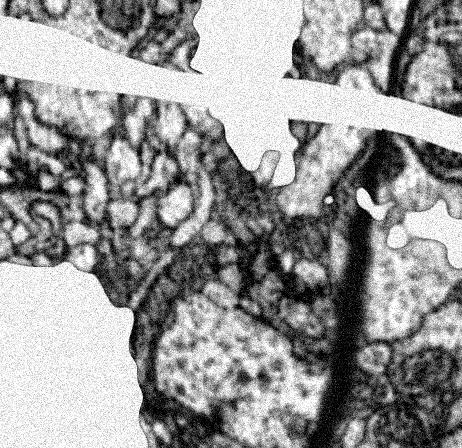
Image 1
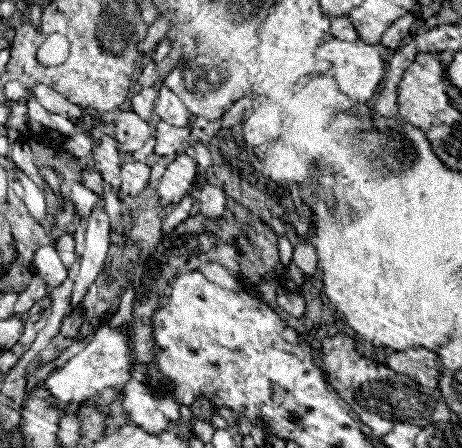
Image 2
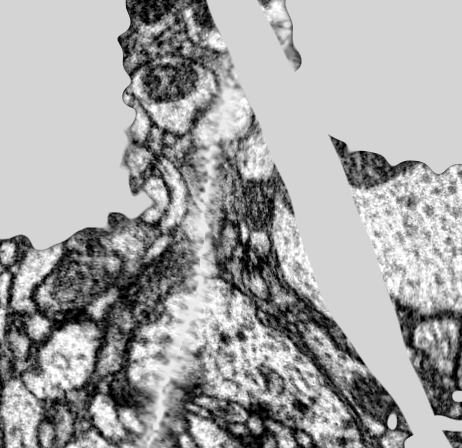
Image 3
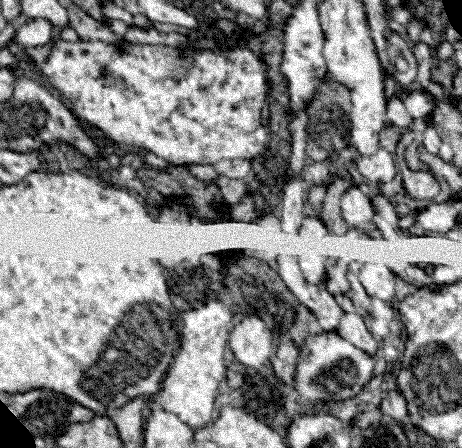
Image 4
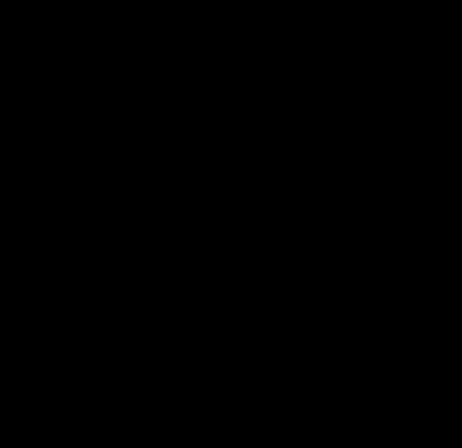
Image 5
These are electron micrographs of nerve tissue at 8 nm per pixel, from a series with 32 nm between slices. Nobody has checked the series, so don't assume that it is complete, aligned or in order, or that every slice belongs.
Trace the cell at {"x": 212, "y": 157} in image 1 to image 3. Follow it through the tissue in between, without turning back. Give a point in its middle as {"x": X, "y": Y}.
{"x": 181, "y": 149}

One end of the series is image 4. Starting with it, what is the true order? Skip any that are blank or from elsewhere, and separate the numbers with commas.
4, 1, 3, 2

